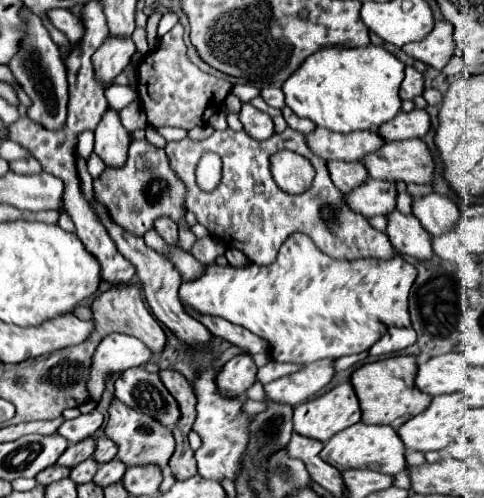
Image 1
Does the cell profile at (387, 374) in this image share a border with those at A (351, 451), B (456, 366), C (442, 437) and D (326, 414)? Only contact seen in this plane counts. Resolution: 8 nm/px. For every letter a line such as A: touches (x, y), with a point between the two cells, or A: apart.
A: touches (379, 424)
B: touches (418, 386)
C: touches (416, 414)
D: touches (357, 399)

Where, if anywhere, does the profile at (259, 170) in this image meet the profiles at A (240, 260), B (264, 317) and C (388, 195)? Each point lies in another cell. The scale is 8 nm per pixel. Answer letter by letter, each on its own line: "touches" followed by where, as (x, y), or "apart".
A: touches (238, 250)
B: touches (322, 251)
C: touches (351, 209)

